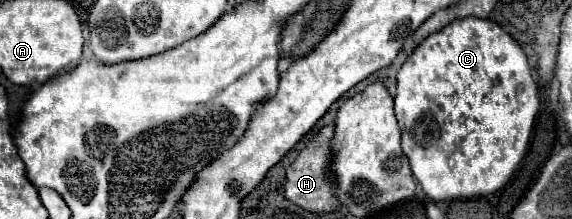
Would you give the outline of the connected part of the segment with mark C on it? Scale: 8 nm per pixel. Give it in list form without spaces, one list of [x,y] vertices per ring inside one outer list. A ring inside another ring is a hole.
[[[466,17],[428,35],[406,59],[398,71],[394,109],[402,129],[402,149],[424,193],[432,201],[468,199],[490,195],[510,181],[526,155],[540,95],[522,47],[500,25]]]

